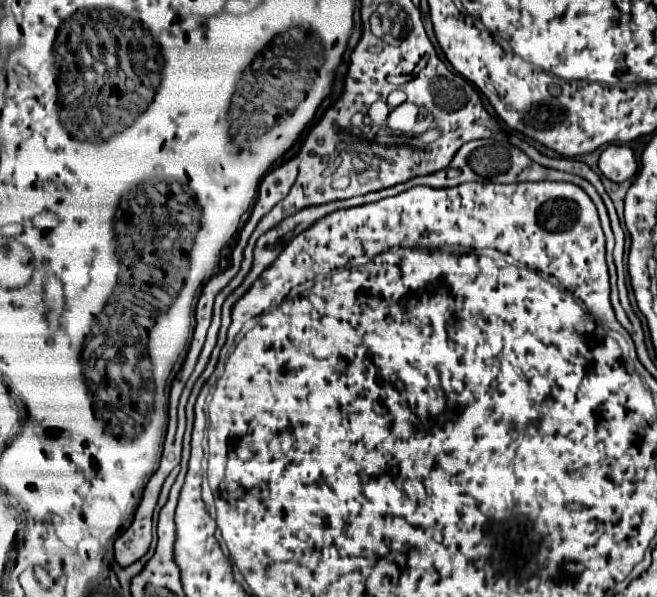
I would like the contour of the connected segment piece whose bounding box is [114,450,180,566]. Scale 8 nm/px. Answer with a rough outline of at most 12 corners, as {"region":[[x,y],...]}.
{"region":[[164,452],[138,504],[132,526],[114,542],[120,566],[140,560],[152,540],[160,488],[178,464]]}

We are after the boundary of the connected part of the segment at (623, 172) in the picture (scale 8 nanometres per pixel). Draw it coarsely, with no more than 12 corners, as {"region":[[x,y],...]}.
{"region":[[610,144],[600,154],[600,170],[612,182],[636,174],[628,146]]}

